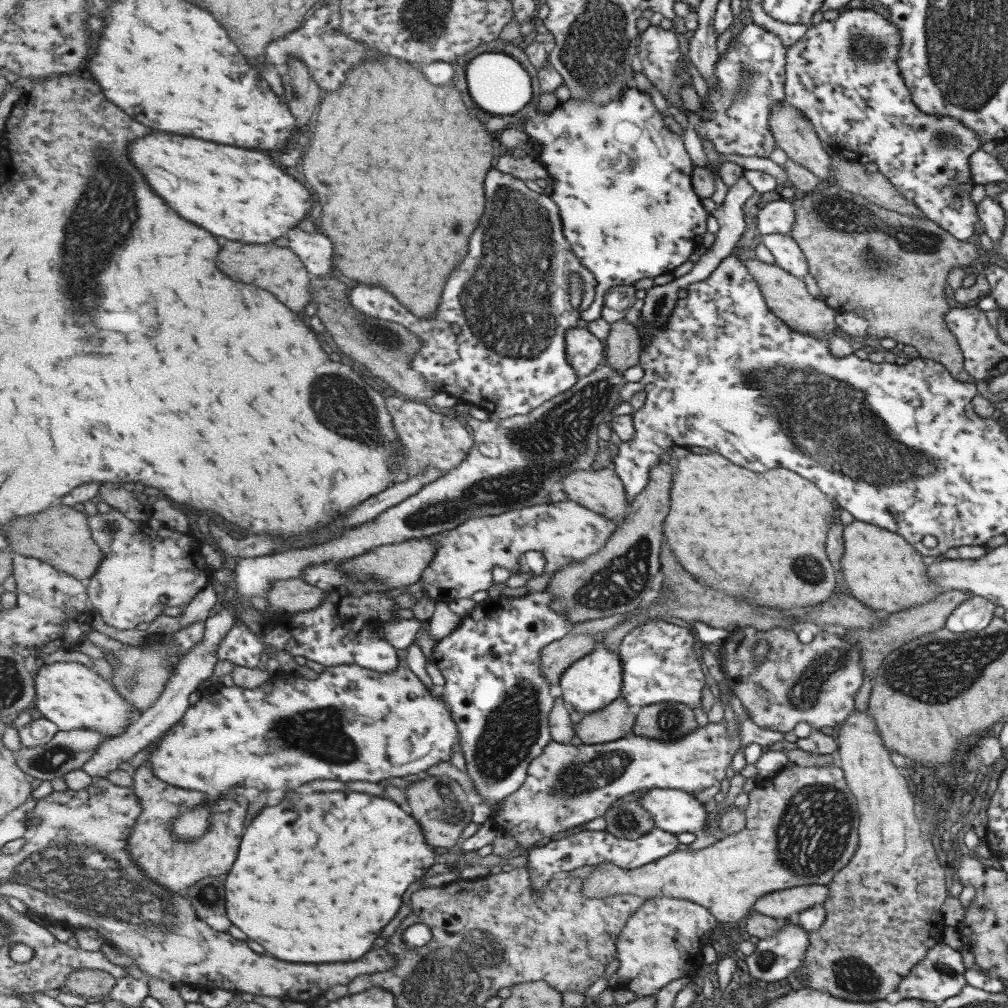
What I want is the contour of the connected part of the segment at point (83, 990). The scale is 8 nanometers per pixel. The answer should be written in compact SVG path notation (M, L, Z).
M79 969L68 976L62 990L82 995L84 998L106 997L116 984L117 980L110 972L101 969Z

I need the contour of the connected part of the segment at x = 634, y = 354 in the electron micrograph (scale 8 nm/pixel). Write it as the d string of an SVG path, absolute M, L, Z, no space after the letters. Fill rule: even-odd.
M625 318L614 322L606 343L606 364L620 372L640 364L642 340L638 328L632 322Z

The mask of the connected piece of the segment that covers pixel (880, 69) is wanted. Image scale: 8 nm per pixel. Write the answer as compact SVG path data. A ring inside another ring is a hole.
M847 9L847 11L839 11L837 19L833 21L822 20L815 26L807 25L803 37L797 43L791 45L786 50L785 66L784 66L784 102L796 108L810 122L813 130L816 132L818 139L826 145L829 150L843 156L846 160L858 162L859 164L867 164L873 162L877 166L877 172L881 173L898 193L902 194L915 207L921 209L925 218L932 220L938 224L943 230L946 230L951 236L957 240L970 240L974 238L973 224L979 222L976 215L976 206L969 199L969 192L972 190L973 179L968 169L968 156L981 147L978 136L970 129L964 126L962 122L955 120L945 114L925 114L921 112L913 103L910 97L909 89L905 86L899 69L896 65L897 54L899 54L899 46L901 46L901 37L898 35L896 26L890 23L890 20L883 18L880 14L870 9ZM948 132L954 136L956 143L954 145L944 145L940 134Z

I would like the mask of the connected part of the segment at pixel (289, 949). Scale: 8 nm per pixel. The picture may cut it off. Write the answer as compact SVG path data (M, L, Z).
M313 792L313 794L291 794L287 796L281 804L271 806L263 810L253 824L247 826L245 838L241 842L241 854L237 858L237 866L229 872L227 878L227 910L229 918L233 920L235 926L245 930L249 938L257 940L263 944L273 956L287 960L287 962L349 962L349 960L359 960L363 958L375 940L381 936L383 928L399 914L405 892L416 880L421 880L427 872L431 871L431 866L437 863L435 852L424 835L423 827L411 814L407 814L399 804L387 798L377 798L371 794L361 794L361 792Z

